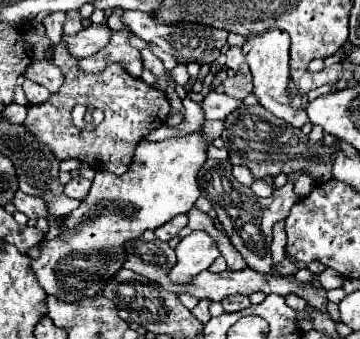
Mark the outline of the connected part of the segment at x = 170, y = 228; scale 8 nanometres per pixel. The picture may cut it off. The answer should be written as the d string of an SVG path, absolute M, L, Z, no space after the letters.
M178 215L178 217L174 217L170 223L164 223L162 227L158 227L154 233L156 233L158 239L162 239L162 241L170 241L172 237L178 235L178 231L180 231L182 227L186 227L186 223L188 223L186 215Z

